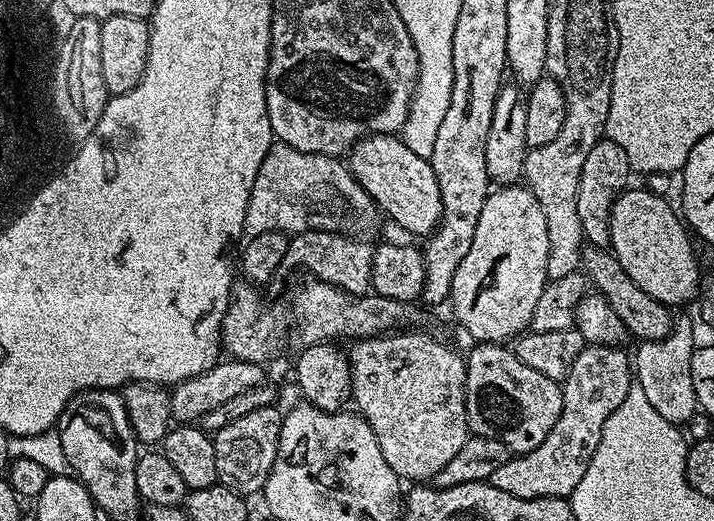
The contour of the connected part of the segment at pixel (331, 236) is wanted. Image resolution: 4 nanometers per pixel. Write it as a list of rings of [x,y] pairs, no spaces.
[[[297,232],[289,239],[285,265],[300,264],[311,275],[340,289],[352,298],[360,298],[372,287],[373,245],[360,238],[341,236],[339,232]]]

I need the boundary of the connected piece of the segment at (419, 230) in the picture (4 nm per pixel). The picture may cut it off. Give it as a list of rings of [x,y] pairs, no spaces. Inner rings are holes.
[[[373,134],[358,141],[346,157],[347,167],[352,176],[370,194],[385,217],[388,216],[404,232],[412,236],[427,238],[435,232],[442,218],[442,194],[438,190],[438,178],[432,169],[431,159],[414,154],[410,146],[406,146],[403,139],[396,134]]]

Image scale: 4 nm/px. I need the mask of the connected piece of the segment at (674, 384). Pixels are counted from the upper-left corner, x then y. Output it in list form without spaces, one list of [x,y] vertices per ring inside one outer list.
[[[677,319],[672,331],[661,340],[646,340],[634,352],[634,380],[642,386],[650,406],[666,418],[666,422],[680,426],[697,414],[698,405],[694,394],[694,378],[690,378],[690,362],[694,351],[692,344],[692,324],[688,320]]]

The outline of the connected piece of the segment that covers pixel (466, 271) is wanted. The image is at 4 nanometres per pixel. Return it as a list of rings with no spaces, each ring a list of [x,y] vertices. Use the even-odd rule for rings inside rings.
[[[500,186],[495,190],[489,191],[486,202],[482,206],[482,214],[478,214],[478,227],[474,230],[474,242],[470,242],[470,251],[466,253],[466,258],[458,266],[454,274],[452,283],[452,295],[450,305],[452,312],[456,315],[456,320],[473,336],[473,341],[483,342],[486,344],[499,344],[501,342],[511,341],[519,337],[531,325],[534,306],[538,298],[542,298],[544,285],[548,283],[548,271],[546,270],[546,258],[548,257],[548,235],[546,234],[546,214],[542,214],[542,206],[538,206],[538,198],[526,186]]]

